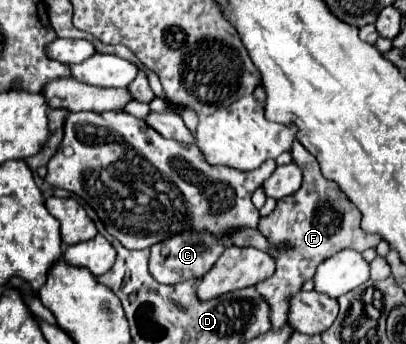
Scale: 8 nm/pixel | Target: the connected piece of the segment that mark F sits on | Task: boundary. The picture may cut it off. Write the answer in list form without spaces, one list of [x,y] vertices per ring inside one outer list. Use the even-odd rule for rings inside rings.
[[[301,142],[293,144],[293,162],[303,170],[303,184],[297,192],[281,198],[271,212],[271,216],[265,216],[259,220],[259,230],[265,232],[269,242],[273,244],[287,244],[287,252],[271,252],[277,262],[277,270],[267,280],[259,282],[259,294],[267,296],[271,300],[271,322],[273,328],[281,328],[287,322],[287,302],[293,294],[297,294],[303,286],[303,282],[313,280],[313,274],[317,266],[327,260],[329,256],[337,254],[339,250],[353,248],[357,252],[363,252],[365,248],[377,246],[381,242],[379,234],[367,234],[363,232],[361,224],[361,212],[355,208],[351,200],[339,190],[339,186],[333,180],[327,180],[321,174],[319,162],[311,152],[303,148]]]

